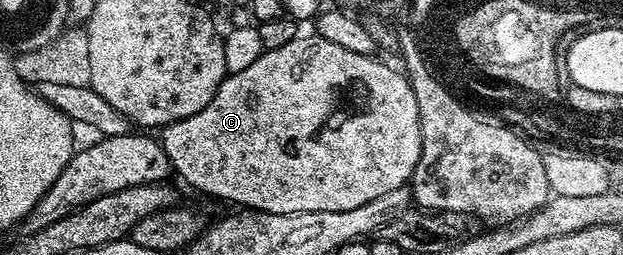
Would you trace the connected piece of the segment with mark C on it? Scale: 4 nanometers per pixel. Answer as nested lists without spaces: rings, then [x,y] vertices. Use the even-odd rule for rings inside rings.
[[[308,33],[300,34],[289,45],[281,45],[281,49],[264,51],[249,69],[241,69],[241,73],[230,73],[223,80],[213,101],[201,109],[201,113],[193,113],[193,117],[185,117],[181,121],[169,124],[162,128],[161,142],[165,153],[169,157],[174,174],[180,175],[191,187],[196,187],[199,191],[204,191],[207,195],[216,195],[219,199],[228,199],[231,203],[239,203],[240,208],[253,211],[268,211],[269,213],[319,213],[319,207],[327,207],[327,199],[323,199],[323,205],[319,205],[321,198],[319,187],[327,189],[357,189],[361,185],[362,201],[373,201],[376,197],[383,196],[393,189],[404,186],[410,180],[413,169],[421,157],[421,125],[419,124],[419,110],[417,109],[417,97],[413,97],[411,81],[402,70],[390,67],[387,63],[382,63],[379,57],[362,55],[361,53],[349,53],[349,49],[341,49],[341,45],[333,45],[333,41],[325,41],[319,35]]]

